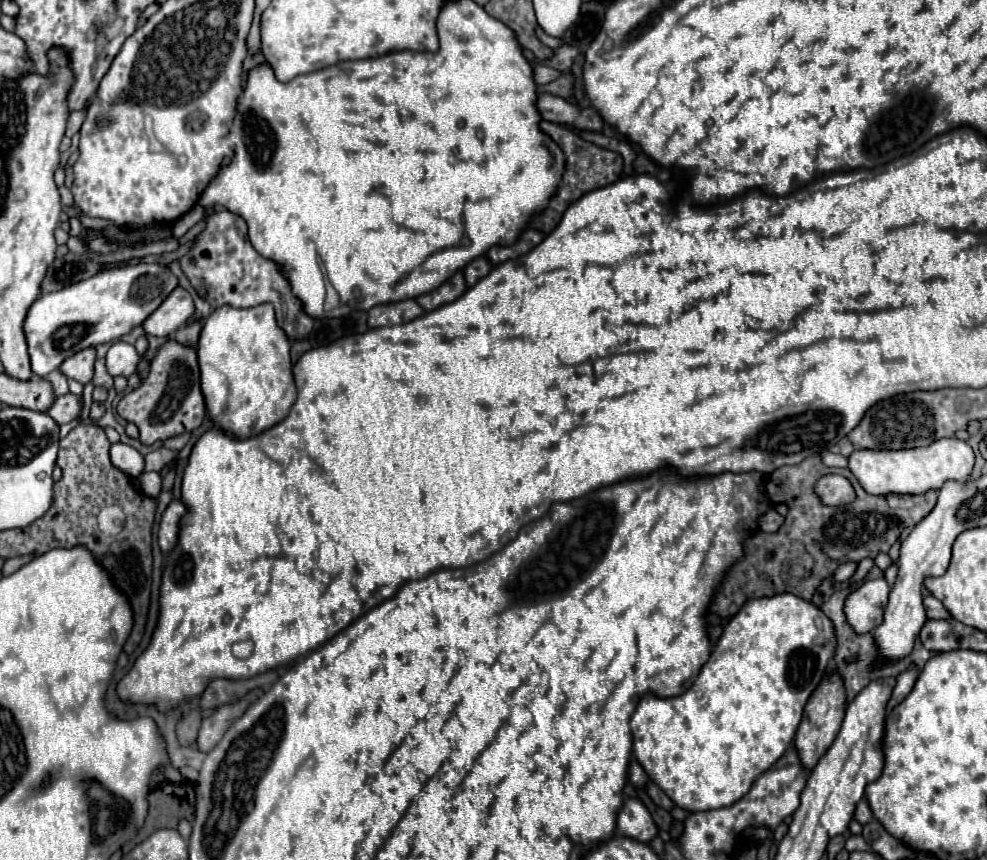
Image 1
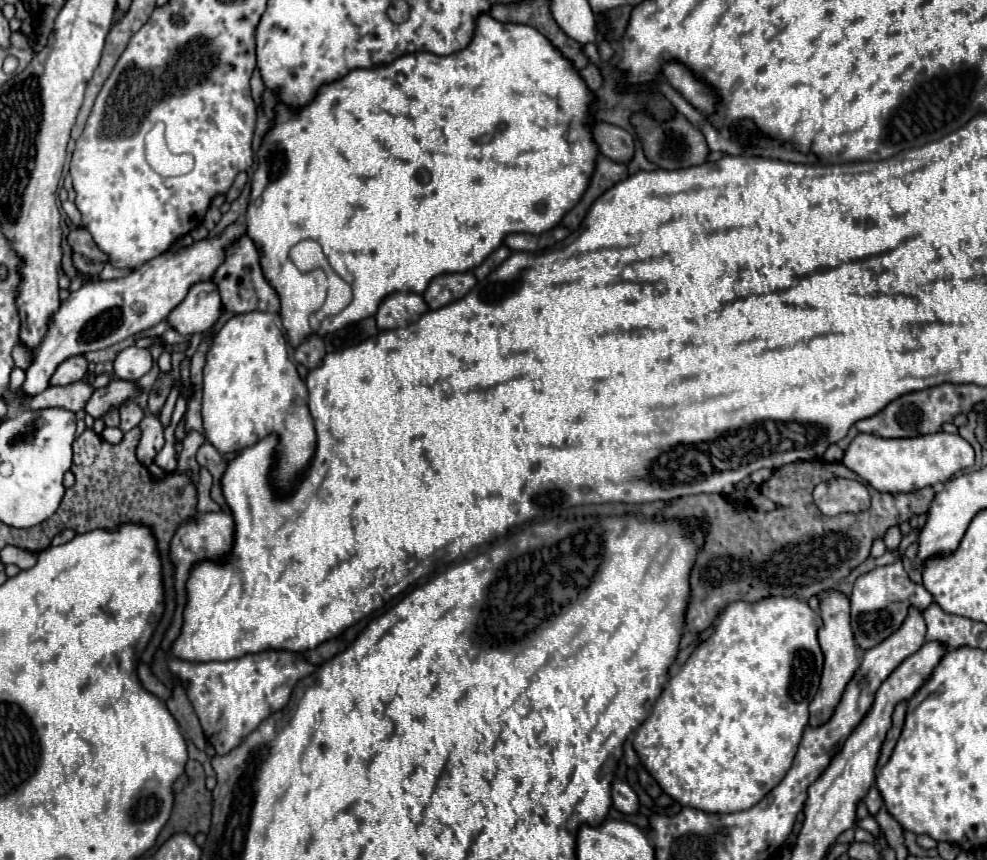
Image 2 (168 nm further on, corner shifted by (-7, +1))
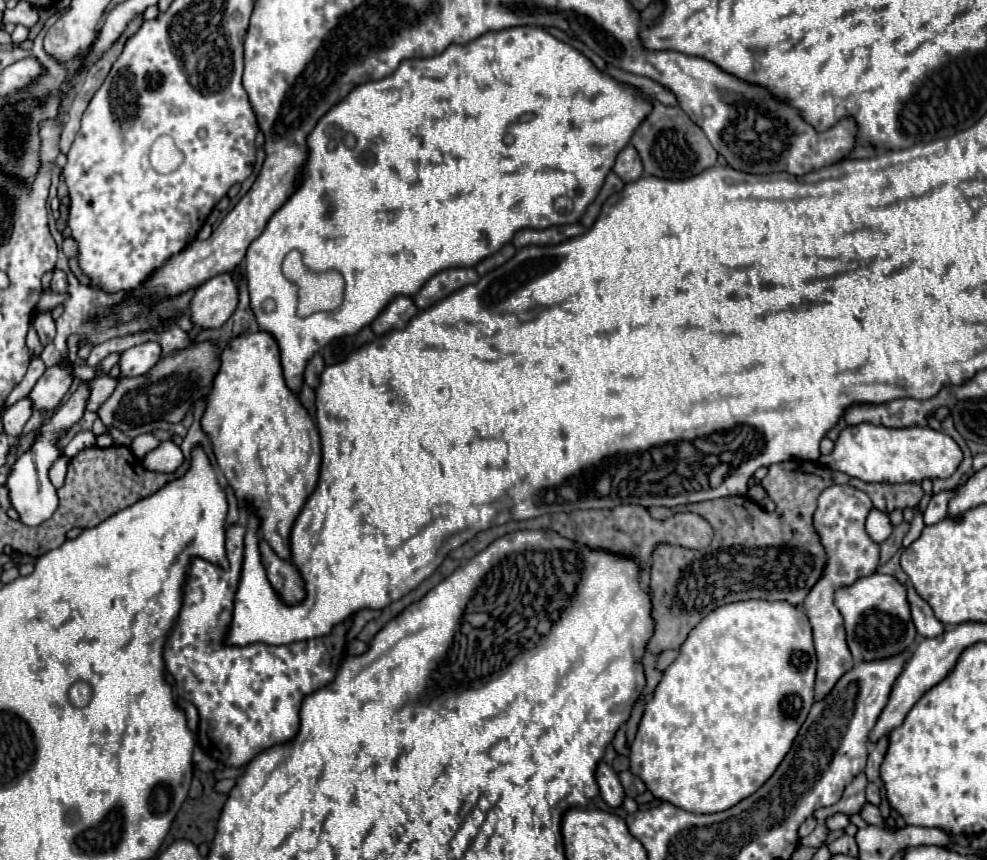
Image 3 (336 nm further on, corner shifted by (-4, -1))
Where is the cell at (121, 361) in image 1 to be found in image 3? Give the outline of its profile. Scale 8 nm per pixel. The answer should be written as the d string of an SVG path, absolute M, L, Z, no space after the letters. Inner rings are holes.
M144 342L134 346L120 356L120 370L122 376L142 376L146 374L158 360L160 360L160 344L158 342Z

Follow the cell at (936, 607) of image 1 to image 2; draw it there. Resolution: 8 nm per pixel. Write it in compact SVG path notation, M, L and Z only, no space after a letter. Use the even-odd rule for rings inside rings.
M920 527L912 528L909 534L902 538L898 547L899 556L893 564L875 568L855 580L855 586L853 586L853 592L849 598L851 600L851 628L853 628L857 644L863 650L877 646L889 634L893 634L903 624L909 606L917 606L917 608L925 610L925 608L929 608L929 604L935 602L925 586L919 586L913 580L909 580L901 558L908 546L918 540L919 532Z

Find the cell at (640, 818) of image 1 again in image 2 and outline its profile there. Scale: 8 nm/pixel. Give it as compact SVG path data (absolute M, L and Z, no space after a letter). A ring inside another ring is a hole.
M615 780L611 786L611 796L613 796L613 806L623 812L623 814L637 814L639 812L639 798L631 790L629 784Z

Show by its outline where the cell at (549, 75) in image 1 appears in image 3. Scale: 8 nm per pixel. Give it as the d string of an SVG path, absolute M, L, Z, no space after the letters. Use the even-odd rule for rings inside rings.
M658 100L652 102L654 110L632 136L632 146L638 150L642 158L644 172L666 180L686 180L700 174L702 170L708 170L710 166L716 166L718 152L710 146L702 130L684 114L684 110L680 106L662 106Z

